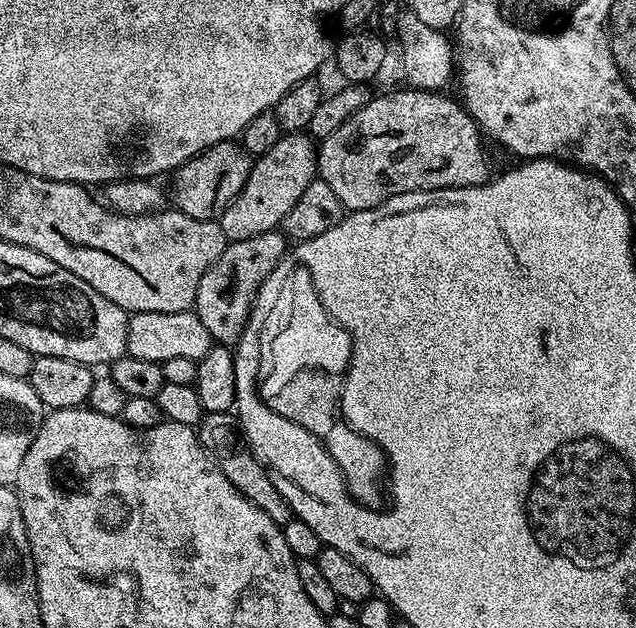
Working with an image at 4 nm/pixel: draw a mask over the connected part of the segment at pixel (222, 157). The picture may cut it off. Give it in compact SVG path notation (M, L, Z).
M223 140L202 150L177 168L171 177L170 200L176 203L173 204L175 211L190 214L190 218L199 220L216 220L246 186L253 163L253 157L248 155L243 143L236 140Z

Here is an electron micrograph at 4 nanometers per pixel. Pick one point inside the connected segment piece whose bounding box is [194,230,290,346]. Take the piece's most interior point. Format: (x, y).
(225, 296)

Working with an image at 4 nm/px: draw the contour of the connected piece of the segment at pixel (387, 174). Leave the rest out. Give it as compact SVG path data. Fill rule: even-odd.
M405 91L392 92L389 96L373 95L367 104L363 104L355 114L350 118L346 118L346 122L342 122L342 126L338 126L338 130L334 130L334 134L330 134L325 140L319 141L316 153L316 167L319 179L324 180L326 186L330 186L330 190L334 190L334 194L338 194L338 202L342 202L342 206L348 212L357 212L367 208L380 208L387 205L388 200L398 194L406 194L407 192L423 194L425 192L437 192L443 188L469 188L470 186L487 184L490 179L488 160L484 157L484 144L480 141L482 132L476 121L468 115L467 108L461 106L457 101L456 105L454 101L447 100L444 94L441 94L439 91Z

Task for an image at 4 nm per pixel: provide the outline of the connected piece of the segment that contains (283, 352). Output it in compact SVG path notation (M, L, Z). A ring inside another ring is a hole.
M296 266L285 278L281 288L277 289L274 302L267 305L266 312L264 332L262 328L263 337L269 338L266 340L266 371L258 384L260 398L266 407L269 408L276 392L290 386L288 378L342 378L347 372L352 353L350 334L322 306L320 294L303 266Z

